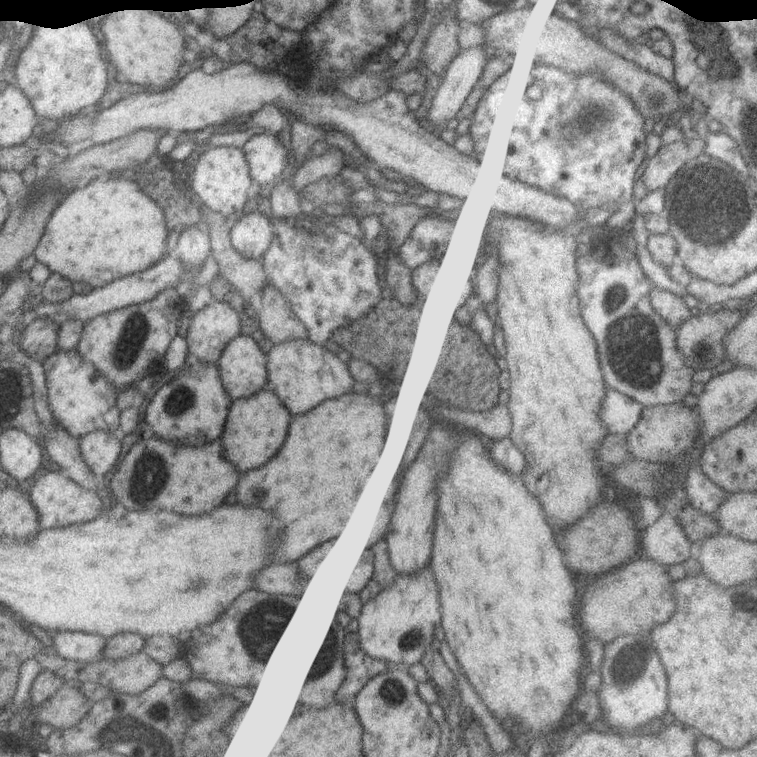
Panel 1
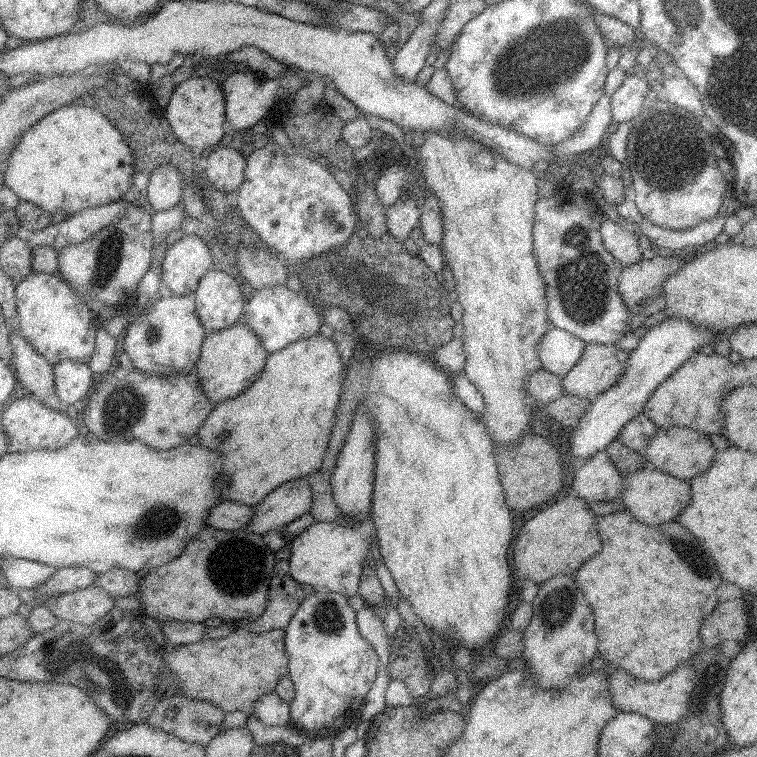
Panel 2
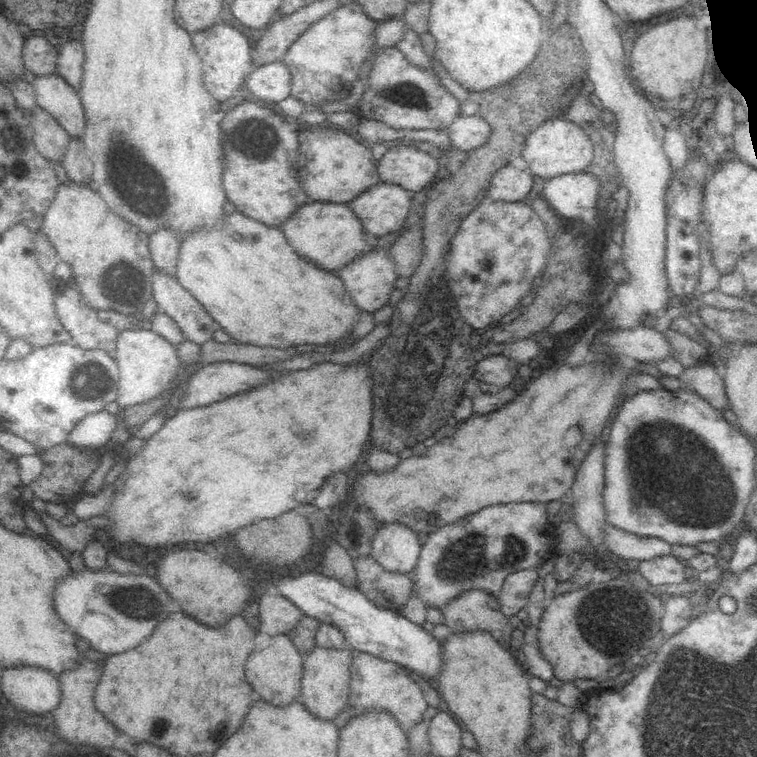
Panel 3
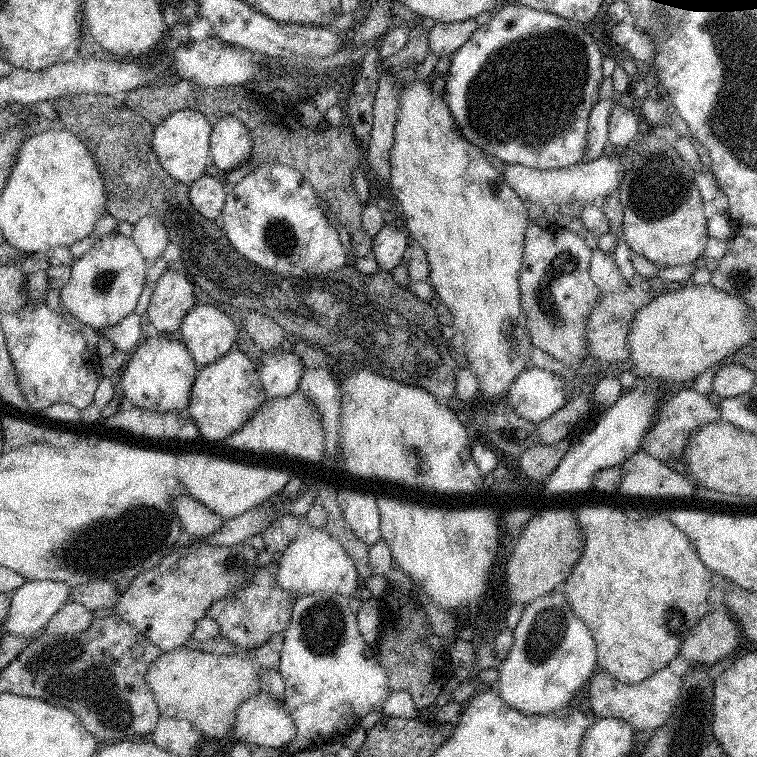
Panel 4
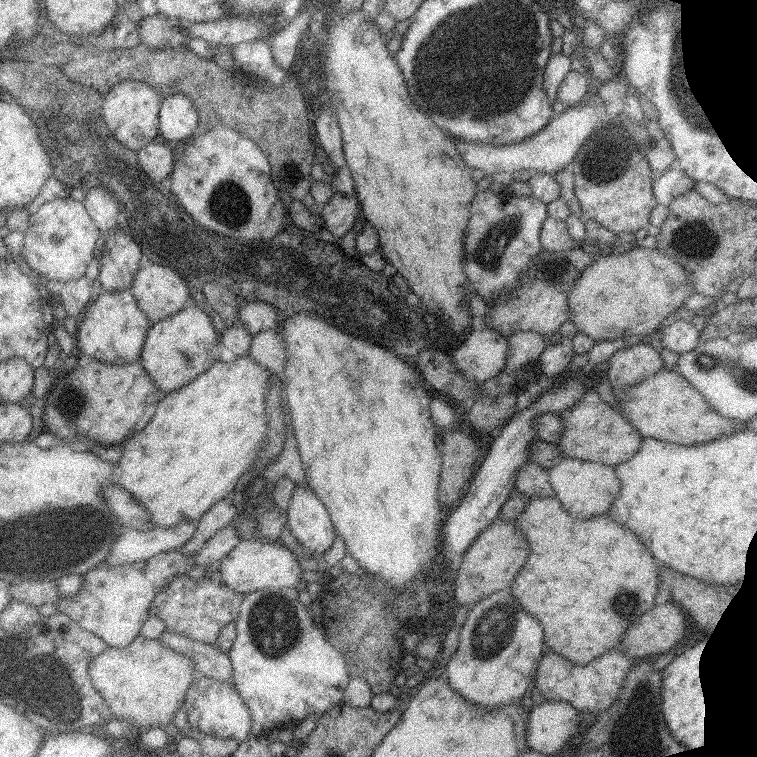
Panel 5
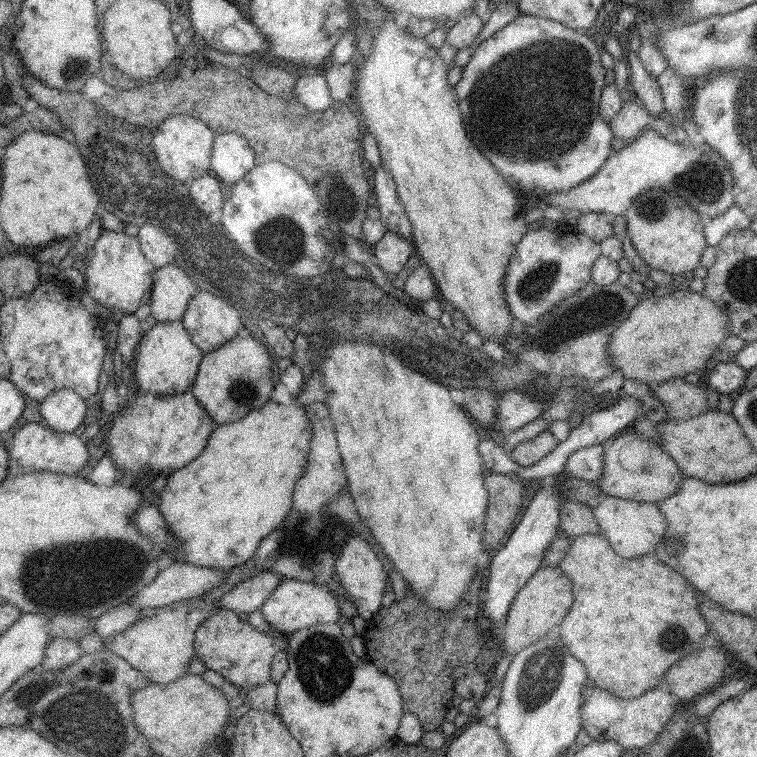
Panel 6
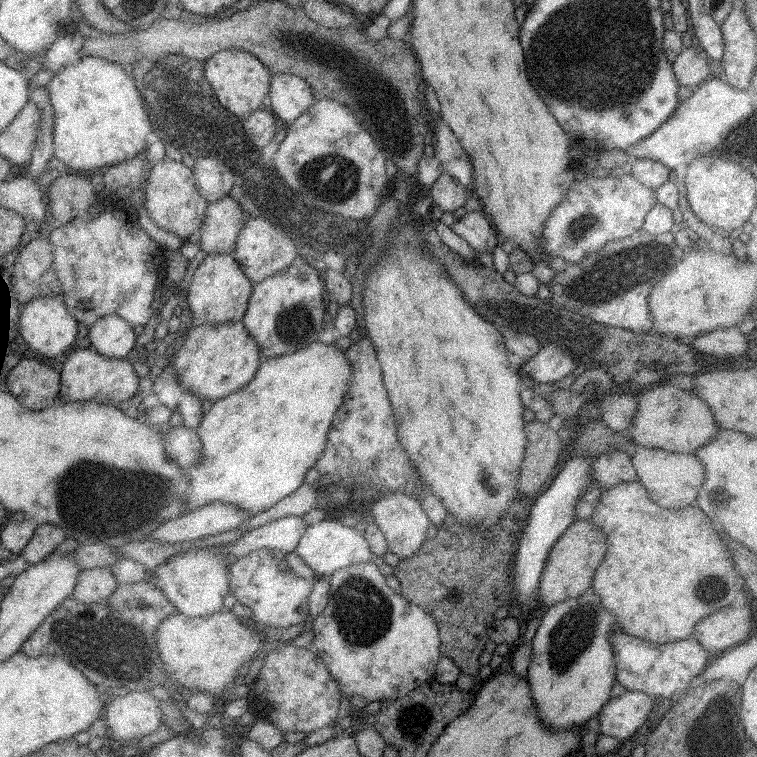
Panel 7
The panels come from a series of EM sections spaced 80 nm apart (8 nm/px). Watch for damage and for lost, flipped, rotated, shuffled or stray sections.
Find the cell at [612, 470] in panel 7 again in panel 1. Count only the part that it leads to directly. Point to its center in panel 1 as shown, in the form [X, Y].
[665, 543]

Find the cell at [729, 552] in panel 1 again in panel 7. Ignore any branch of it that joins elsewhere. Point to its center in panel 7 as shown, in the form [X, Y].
[673, 481]

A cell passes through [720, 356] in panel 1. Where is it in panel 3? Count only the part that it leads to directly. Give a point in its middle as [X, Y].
[473, 611]

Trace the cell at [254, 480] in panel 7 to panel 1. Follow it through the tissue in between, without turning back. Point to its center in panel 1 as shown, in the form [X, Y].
[323, 487]

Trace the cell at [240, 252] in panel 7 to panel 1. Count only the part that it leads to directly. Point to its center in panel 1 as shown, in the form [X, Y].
[245, 367]

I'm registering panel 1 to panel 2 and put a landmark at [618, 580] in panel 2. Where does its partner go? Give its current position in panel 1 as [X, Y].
[690, 645]

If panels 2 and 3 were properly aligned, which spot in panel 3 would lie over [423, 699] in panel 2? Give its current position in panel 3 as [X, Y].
[30, 491]

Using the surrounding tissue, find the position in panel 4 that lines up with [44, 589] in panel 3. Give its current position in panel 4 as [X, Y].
[518, 716]

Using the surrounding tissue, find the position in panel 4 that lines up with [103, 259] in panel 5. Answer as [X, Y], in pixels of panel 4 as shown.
[151, 297]

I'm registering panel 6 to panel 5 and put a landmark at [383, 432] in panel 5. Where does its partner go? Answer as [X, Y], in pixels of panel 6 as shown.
[434, 469]

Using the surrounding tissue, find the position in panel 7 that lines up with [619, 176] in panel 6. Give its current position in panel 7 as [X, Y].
[676, 126]

